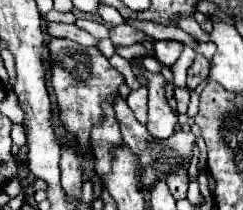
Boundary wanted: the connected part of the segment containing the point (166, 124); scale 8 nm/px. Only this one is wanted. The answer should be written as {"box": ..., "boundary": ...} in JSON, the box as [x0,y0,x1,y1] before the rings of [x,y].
{"box":[131,58,179,140],"boundary":[[[131,58],[131,64],[135,64],[141,74],[147,78],[147,86],[151,86],[151,96],[149,96],[149,120],[147,128],[149,132],[159,140],[165,140],[174,134],[174,127],[178,123],[179,114],[174,111],[165,100],[165,86],[167,80],[163,74],[149,72],[143,64],[141,58]]]}

